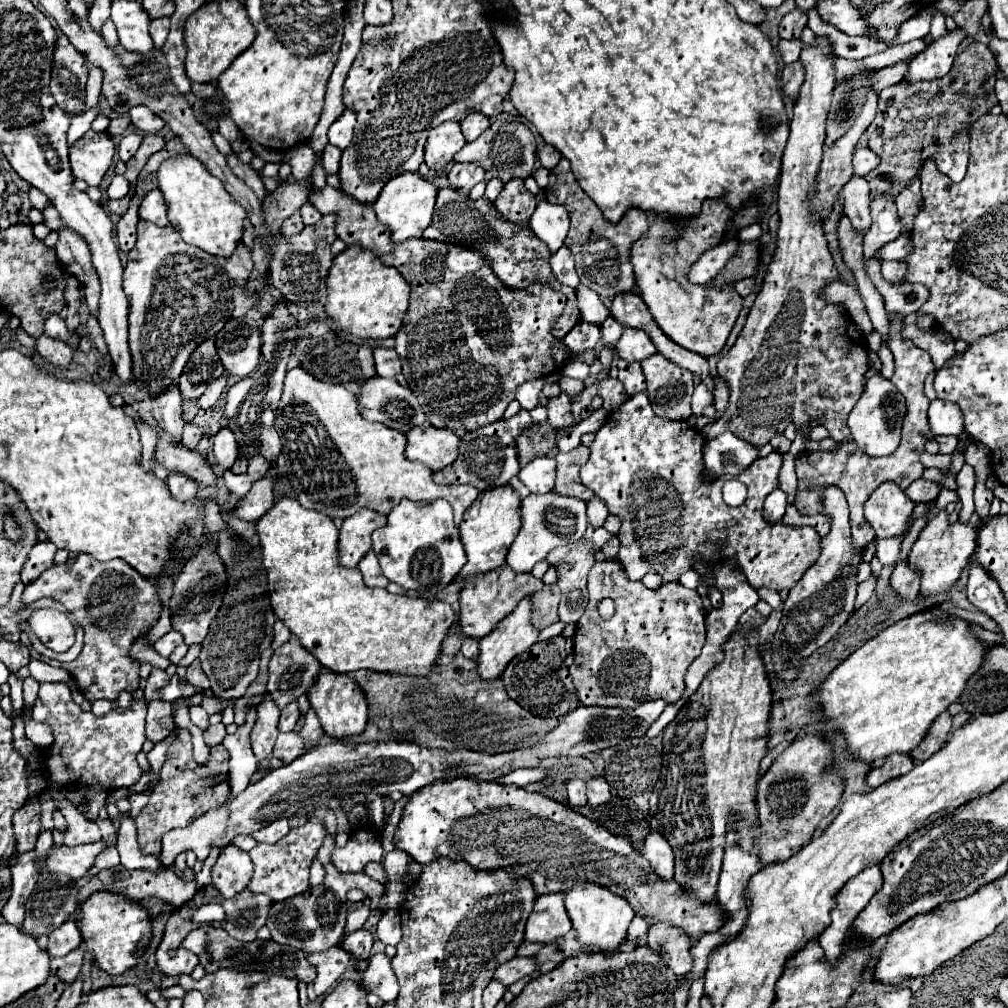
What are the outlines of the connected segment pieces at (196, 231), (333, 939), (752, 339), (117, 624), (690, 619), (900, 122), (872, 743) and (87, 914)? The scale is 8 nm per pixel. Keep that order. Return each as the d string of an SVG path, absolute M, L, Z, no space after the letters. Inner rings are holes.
M175 156L165 160L157 172L157 178L169 204L169 222L175 230L179 230L181 238L213 256L229 258L241 242L247 212L239 206L239 202L235 202L235 198L231 198L221 180L209 174L207 168L193 156Z
M325 832L323 846L319 848L317 859L323 864L326 875L325 882L321 882L315 888L309 888L305 894L299 894L295 898L289 898L289 902L275 902L269 910L267 928L271 930L271 936L279 944L295 946L297 950L303 950L305 954L311 952L323 952L333 946L337 946L345 934L345 918L347 918L347 890L361 888L363 874L339 874L331 863L331 854L335 850L335 840L329 832Z
M815 38L813 44L803 46L801 50L801 62L805 66L805 80L803 86L795 98L795 110L791 120L791 134L783 152L783 166L781 166L781 182L779 182L779 200L777 200L777 212L781 216L779 224L779 238L777 238L777 250L773 254L773 260L767 268L761 292L755 298L755 304L747 316L747 322L735 342L735 346L729 350L725 358L719 360L719 376L725 380L729 388L729 406L725 414L707 426L703 426L701 434L703 438L711 440L723 432L739 434L745 442L755 444L755 448L761 448L769 444L769 440L777 434L783 434L789 424L805 426L809 420L813 420L813 426L825 426L829 430L829 436L837 442L851 440L851 432L847 426L847 416L857 404L863 388L865 388L865 374L869 370L869 358L867 358L867 338L863 332L853 324L853 320L847 316L847 312L839 304L823 302L819 298L819 290L827 286L827 282L841 280L839 270L833 264L833 256L827 248L827 240L823 236L823 228L819 222L813 222L815 218L809 212L809 200L815 190L815 176L819 172L821 164L821 150L823 150L823 138L825 138L825 118L831 104L831 92L835 88L835 66L833 66L835 54L831 52L829 38Z
M79 554L71 570L67 564L51 566L51 570L45 570L35 582L27 584L21 602L31 604L33 598L45 596L61 600L85 630L85 646L75 662L47 662L67 670L89 702L101 698L113 702L123 690L135 692L139 688L139 662L133 662L129 650L131 642L135 642L139 634L149 632L161 616L163 604L157 594L157 584L143 578L123 560L97 562L87 554Z
M617 560L595 562L589 572L587 590L589 604L577 622L573 646L575 660L569 668L581 704L603 708L635 708L657 698L665 700L667 704L681 700L687 666L691 666L691 662L701 654L705 642L705 610L697 590L689 590L679 582L667 582L657 590L649 590L643 582L631 582ZM603 598L611 598L615 602L615 614L609 620L603 620L597 612L597 604Z
M973 42L957 54L955 66L945 78L919 82L919 84L903 82L885 88L879 96L879 112L871 122L871 126L867 128L867 140L869 140L867 146L881 158L879 166L865 176L865 180L869 182L871 198L885 196L885 194L897 196L903 188L909 186L913 178L919 176L919 170L923 168L925 160L933 160L939 172L947 174L953 182L961 182L969 162L969 134L967 130L961 128L973 124L979 116L987 114L997 104L997 96L995 96L997 76L999 76L999 68L995 66L995 56L991 54L991 50L981 42Z
M923 610L911 618L895 622L871 638L871 642L855 650L855 654L843 660L811 696L821 702L827 720L843 732L849 754L855 754L865 762L883 760L895 752L907 754L919 746L935 718L959 700L971 674L979 670L987 648L989 646L971 632L967 620L955 618L945 610Z
M107 890L93 894L85 904L81 904L73 918L79 922L87 952L91 952L99 968L109 974L123 974L125 970L137 966L141 948L145 952L153 936L149 912L139 902L131 902L129 898L121 898L119 894Z

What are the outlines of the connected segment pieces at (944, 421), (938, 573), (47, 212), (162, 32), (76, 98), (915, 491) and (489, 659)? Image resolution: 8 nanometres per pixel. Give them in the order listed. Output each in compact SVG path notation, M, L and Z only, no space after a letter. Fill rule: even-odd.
M933 400L929 406L929 426L933 434L953 434L959 436L963 432L963 412L953 402Z
M941 510L935 518L927 522L927 526L921 530L909 554L909 564L921 570L921 594L923 596L947 594L949 588L959 580L961 568L965 568L965 564L975 552L975 530L979 530L979 526L973 522L961 524L957 520L955 524L951 524L947 510Z
M49 206L43 210L43 218L45 218L45 226L49 230L57 230L59 232L59 240L55 244L55 252L57 258L61 260L63 268L71 274L75 274L75 278L79 280L79 284L85 290L85 302L87 308L93 316L97 316L99 312L99 276L95 274L95 268L91 266L91 252L87 242L83 242L83 238L79 238L79 234L75 234L75 230L67 230L67 226L63 226L63 222L59 222L59 212L55 210L55 206Z
M157 18L157 20L151 20L149 34L151 34L151 38L153 38L153 44L161 48L163 42L167 40L167 34L169 34L169 18Z
M65 34L57 36L53 54L55 72L51 72L51 94L59 108L69 116L77 116L83 110L87 64Z
M923 480L923 484L911 484L905 494L909 500L913 500L915 504L925 504L925 502L933 502L941 492L941 486L937 484L927 484Z
M523 598L509 616L505 616L485 638L479 640L479 658L477 658L479 676L481 678L501 678L507 664L517 654L521 654L523 650L533 646L537 642L537 636L539 636L537 630L531 626L531 602L529 602L529 598Z

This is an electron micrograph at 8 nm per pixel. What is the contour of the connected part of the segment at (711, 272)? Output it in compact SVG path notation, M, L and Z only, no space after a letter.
M735 238L723 240L721 244L713 246L711 250L707 250L689 270L689 282L691 284L705 284L707 280L715 278L715 274L727 264L727 260L735 254L739 242Z

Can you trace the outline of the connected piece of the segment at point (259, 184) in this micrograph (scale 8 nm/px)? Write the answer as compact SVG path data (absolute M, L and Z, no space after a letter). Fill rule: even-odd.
M233 152L227 156L227 164L229 164L229 168L233 170L233 174L239 176L257 196L265 196L263 180L261 180L259 174L251 168L251 164L243 164L243 162L237 158L237 154L233 154Z

